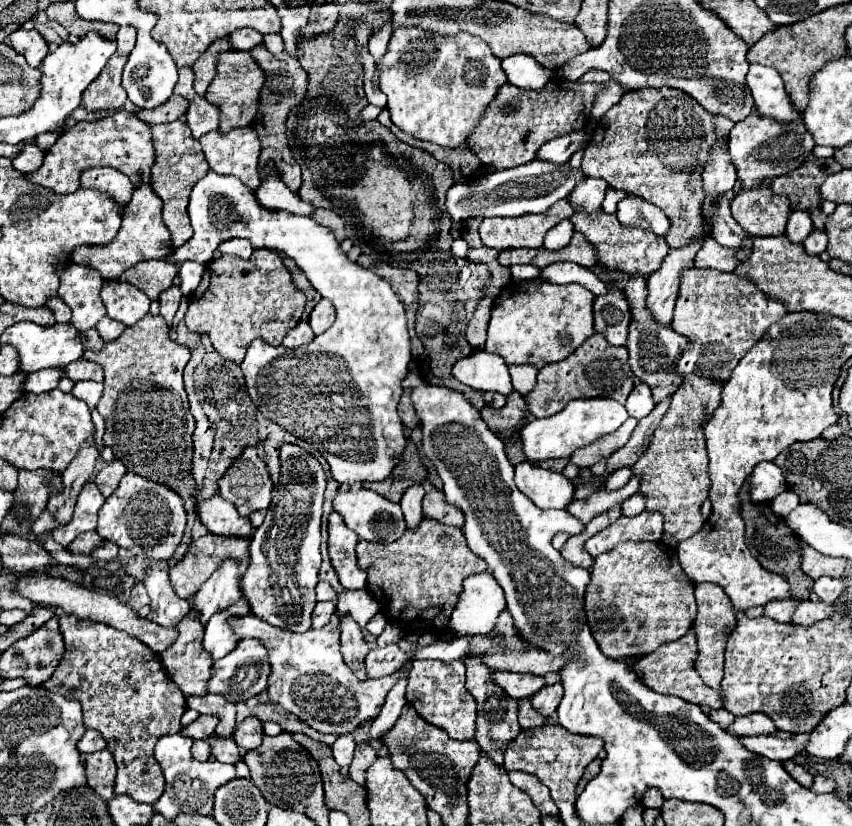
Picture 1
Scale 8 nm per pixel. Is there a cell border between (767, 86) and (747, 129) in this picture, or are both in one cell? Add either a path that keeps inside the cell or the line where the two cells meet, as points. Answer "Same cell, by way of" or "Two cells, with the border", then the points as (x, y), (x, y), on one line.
Two cells, with the border (753, 111), (756, 111), (760, 116), (767, 116), (768, 118), (773, 118), (773, 121), (776, 122), (794, 124), (803, 123)

